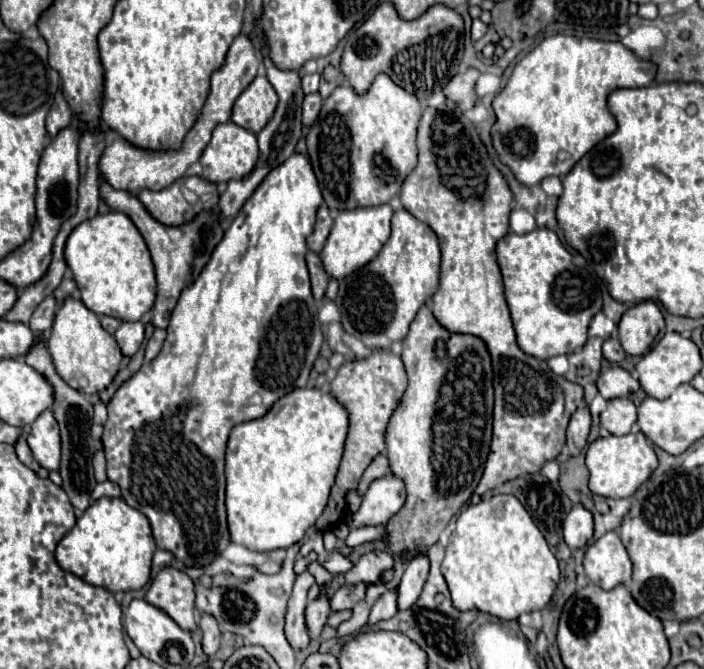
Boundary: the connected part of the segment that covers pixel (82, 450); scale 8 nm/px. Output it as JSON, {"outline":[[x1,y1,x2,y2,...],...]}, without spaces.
{"outline":[[38,340,32,350,26,354,26,364,32,366,34,370,38,370,54,388,54,402,50,406,58,426,60,426,60,438,62,438,62,462,60,462,60,476,62,476,62,488,68,494,70,502,74,508,78,510,86,510,90,506,90,494,96,486,96,478,94,478,94,468,92,468,92,456,96,450,102,450,102,442,94,440,90,436,90,428,92,428,92,416,94,416,94,408,92,404,86,400,84,394,80,394,78,390,72,390,58,374,52,362,52,356,46,348,46,340]]}

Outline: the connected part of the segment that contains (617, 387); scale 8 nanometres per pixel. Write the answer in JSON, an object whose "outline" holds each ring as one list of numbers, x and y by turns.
{"outline":[[612,366,610,370,602,372,598,378,598,390,606,400,630,396,638,388,640,388,638,380,620,366]]}

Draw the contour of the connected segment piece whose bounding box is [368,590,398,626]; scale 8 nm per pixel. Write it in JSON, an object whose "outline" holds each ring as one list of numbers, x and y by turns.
{"outline":[[396,590,394,592,386,592,384,596,378,598,378,602,374,604,372,612,370,612,370,618,368,618,368,624,374,626,378,624,380,620,390,620,394,614,396,614]]}

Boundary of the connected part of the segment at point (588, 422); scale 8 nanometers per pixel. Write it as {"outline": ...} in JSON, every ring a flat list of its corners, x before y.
{"outline":[[588,406,578,408,572,414,572,418,568,422,568,430,566,430,566,446,572,456,578,456,582,452,582,448,586,446,590,426,592,426,592,416,590,416]]}

